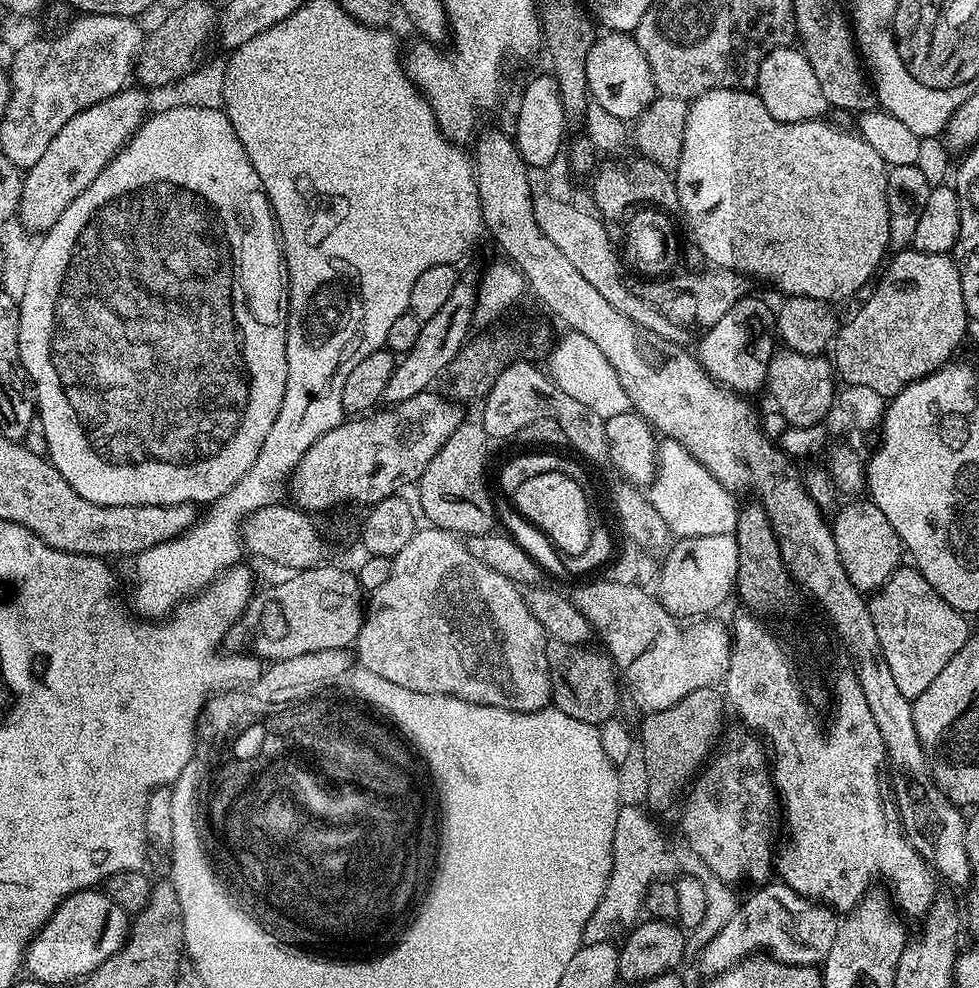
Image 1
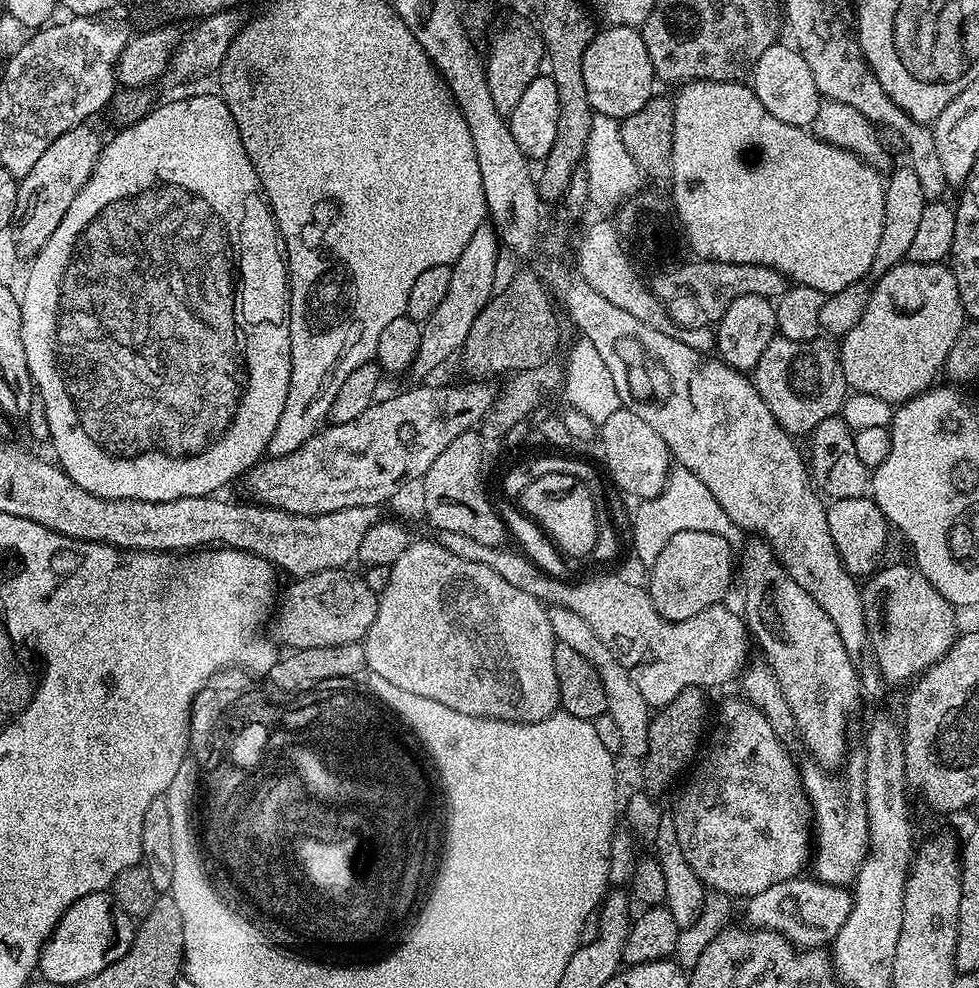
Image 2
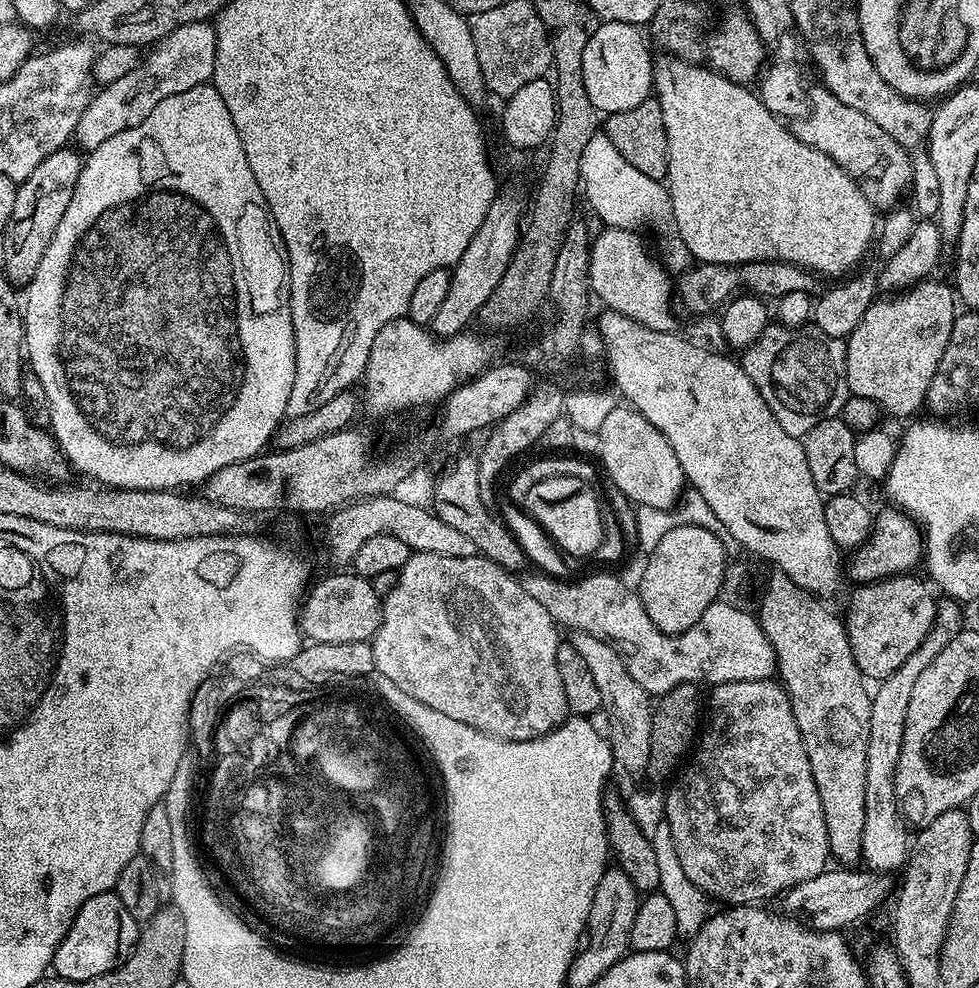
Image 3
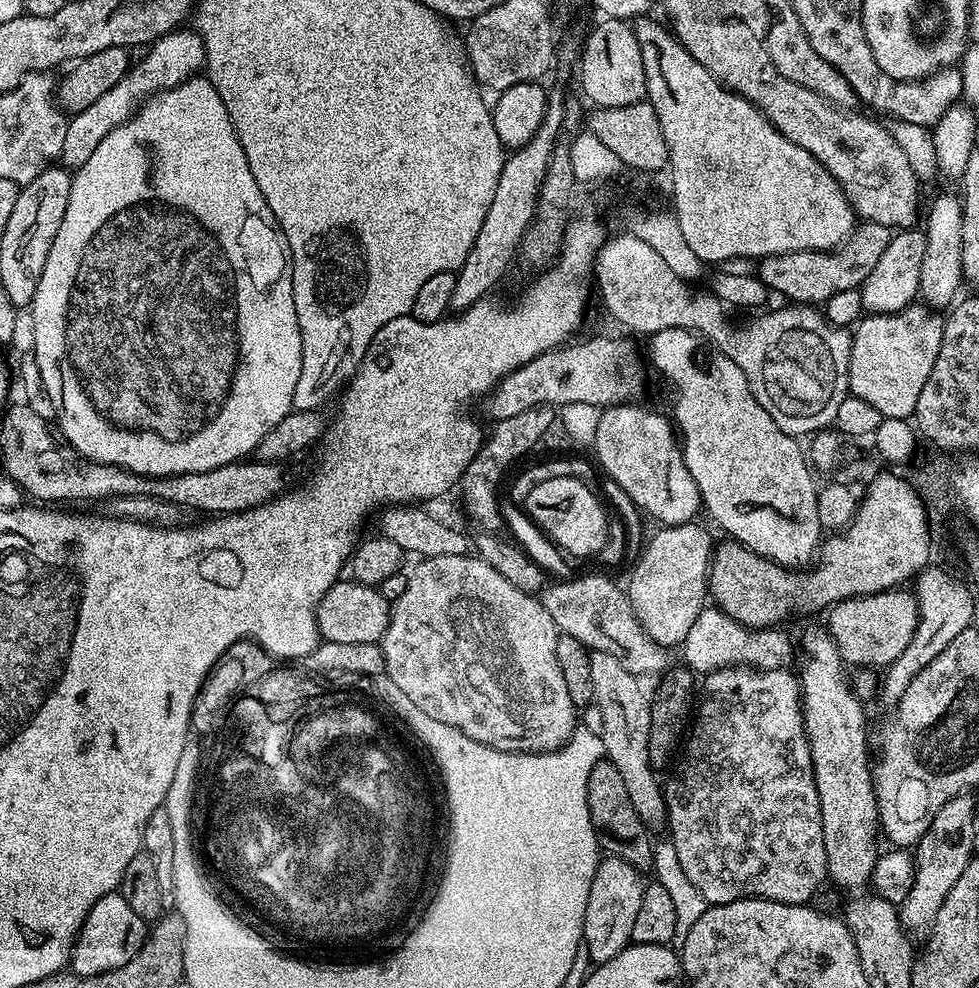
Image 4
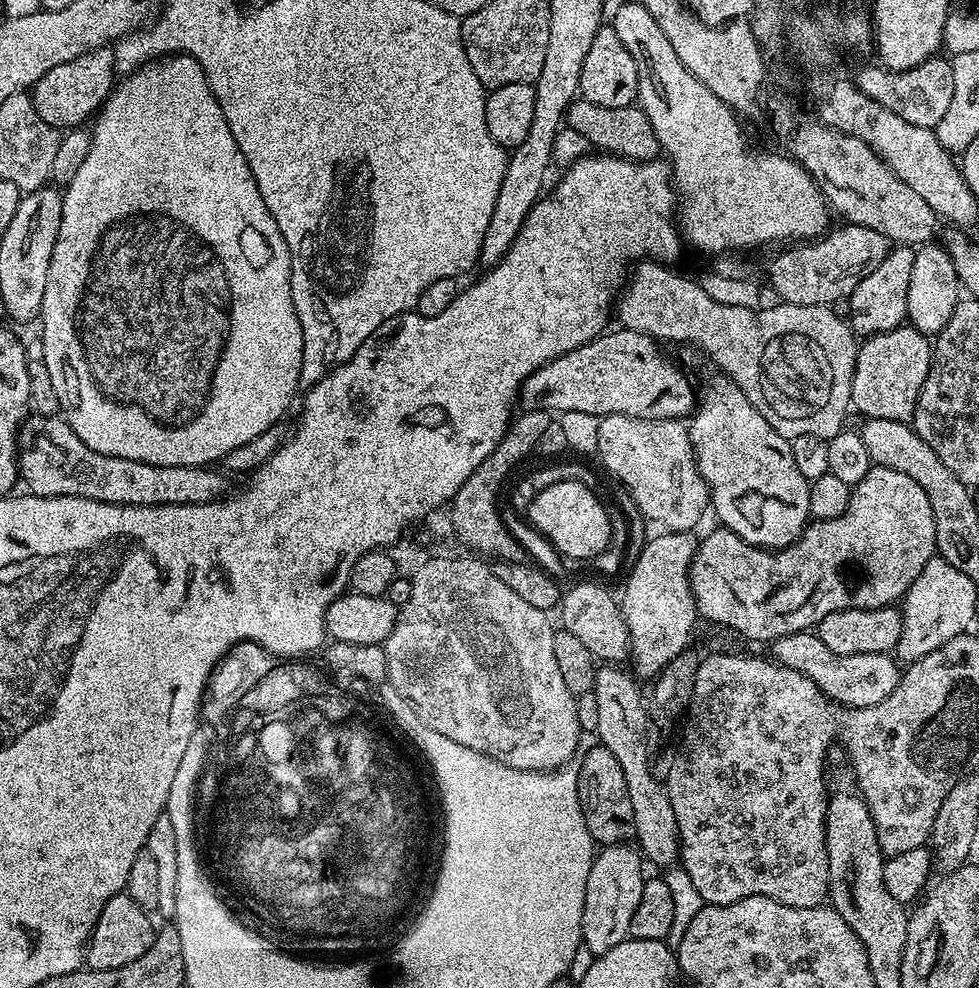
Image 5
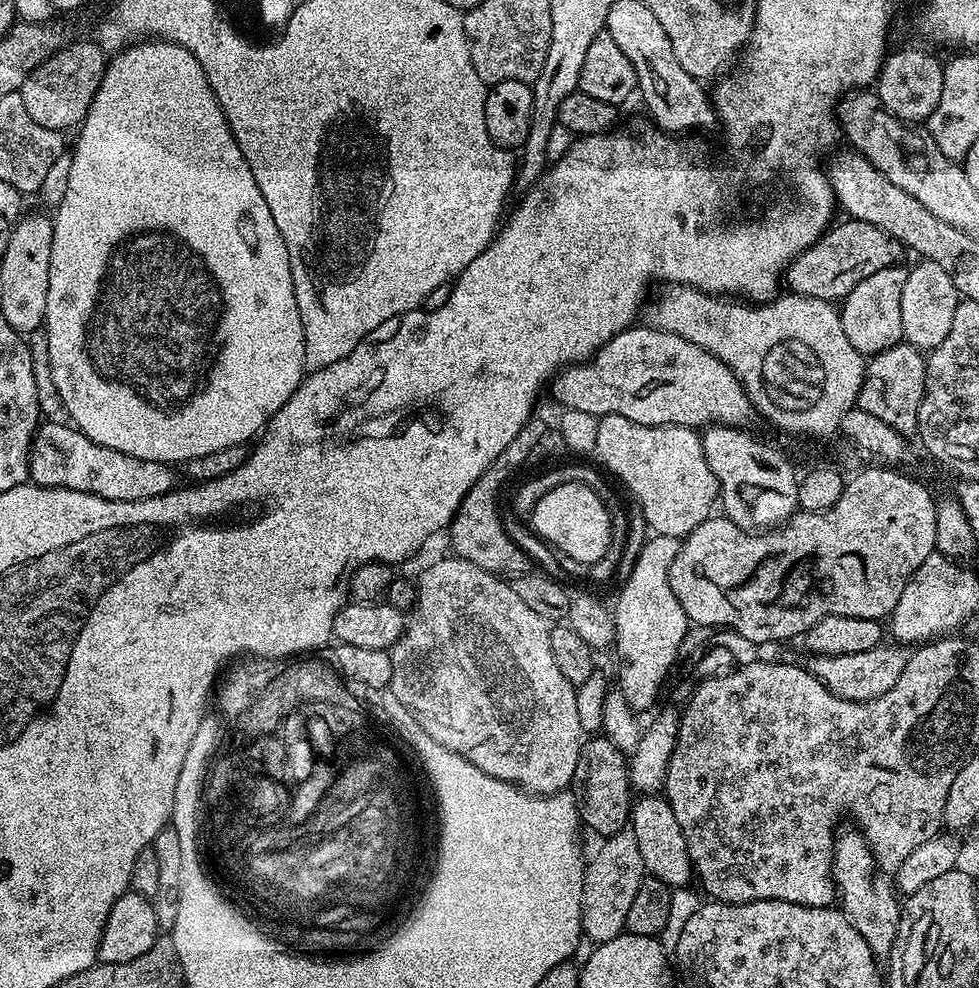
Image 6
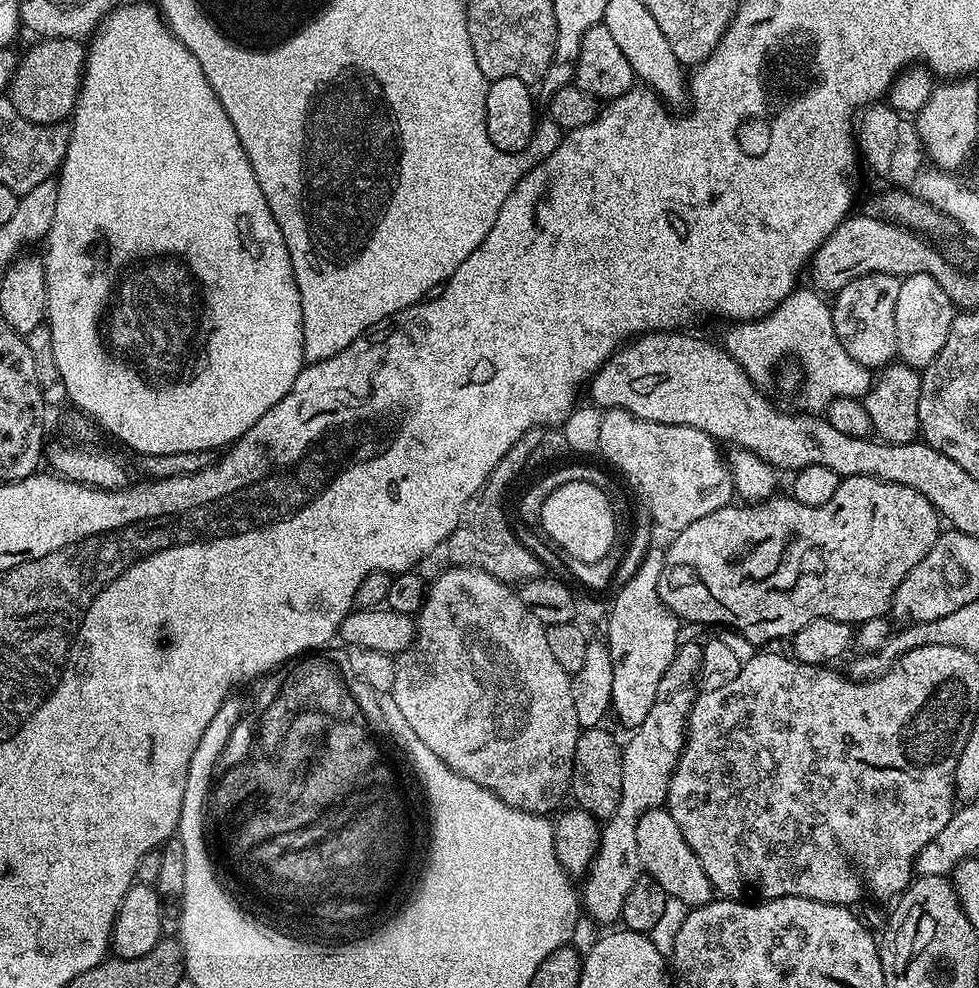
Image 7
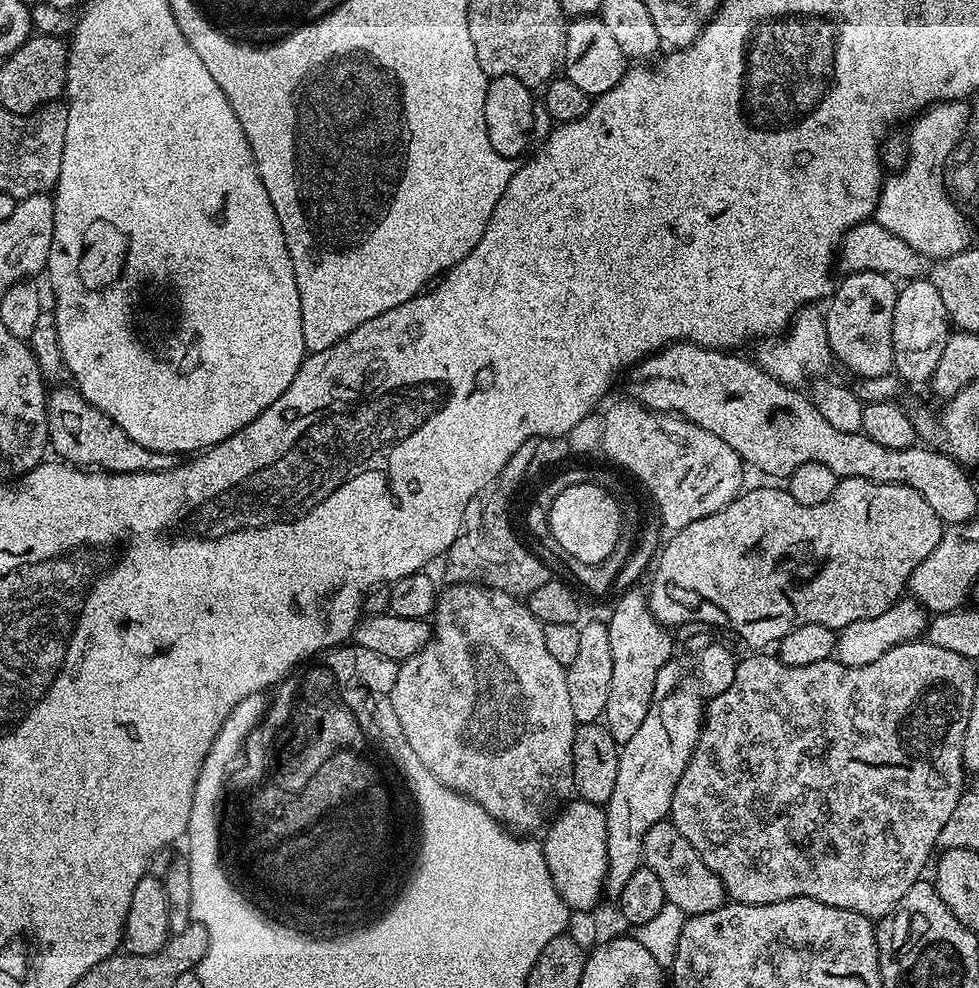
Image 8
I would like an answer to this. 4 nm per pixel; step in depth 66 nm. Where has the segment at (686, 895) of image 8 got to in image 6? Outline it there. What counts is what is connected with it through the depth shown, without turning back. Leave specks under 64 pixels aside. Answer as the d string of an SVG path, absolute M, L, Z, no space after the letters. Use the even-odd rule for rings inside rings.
M644 794L633 803L630 813L630 831L638 838L638 850L647 875L658 878L663 884L675 890L693 883L692 859L686 850L686 838L670 810L667 799L660 794Z

